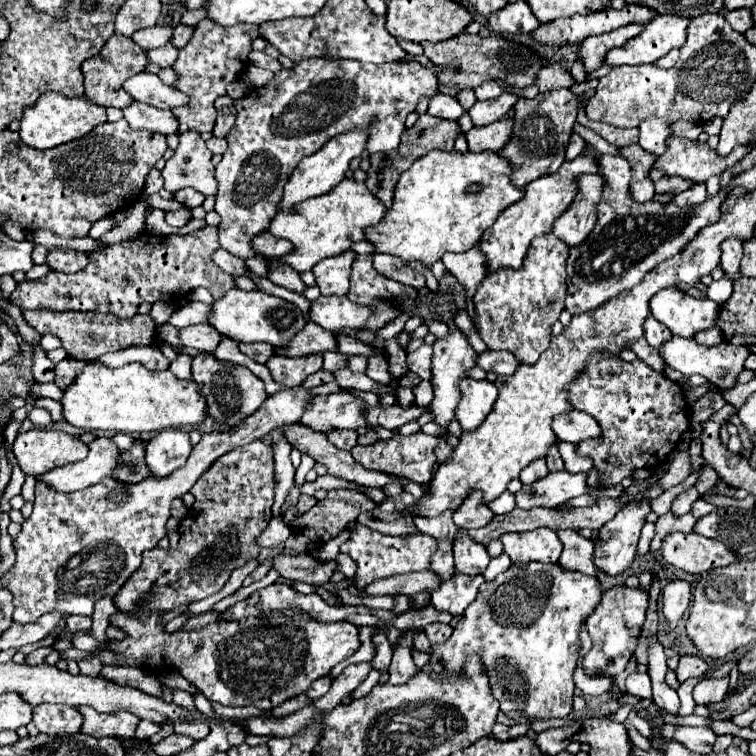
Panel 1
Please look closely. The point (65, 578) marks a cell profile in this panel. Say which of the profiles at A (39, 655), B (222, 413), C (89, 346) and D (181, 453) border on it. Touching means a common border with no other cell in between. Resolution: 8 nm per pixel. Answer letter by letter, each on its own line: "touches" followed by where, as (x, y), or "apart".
A: apart
B: touches (250, 415)
C: apart
D: touches (173, 471)

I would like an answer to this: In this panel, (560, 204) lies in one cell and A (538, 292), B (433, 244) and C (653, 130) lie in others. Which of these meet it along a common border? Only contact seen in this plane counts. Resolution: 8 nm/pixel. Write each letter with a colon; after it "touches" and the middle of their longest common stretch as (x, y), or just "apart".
A: touches (525, 259)
B: touches (499, 213)
C: apart

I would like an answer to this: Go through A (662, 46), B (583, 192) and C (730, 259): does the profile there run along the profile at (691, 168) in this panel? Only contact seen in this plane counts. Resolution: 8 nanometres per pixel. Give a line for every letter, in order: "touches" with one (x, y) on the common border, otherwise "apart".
A: apart
B: apart
C: apart

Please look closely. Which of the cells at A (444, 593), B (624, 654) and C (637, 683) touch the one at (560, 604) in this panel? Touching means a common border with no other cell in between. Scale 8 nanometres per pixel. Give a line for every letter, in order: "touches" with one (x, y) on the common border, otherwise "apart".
A: touches (473, 599)
B: touches (594, 608)
C: apart

